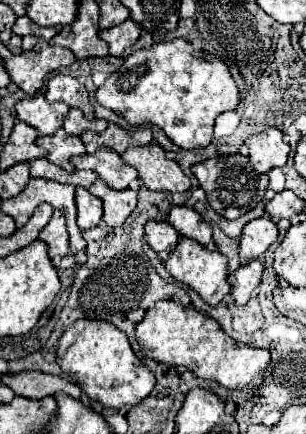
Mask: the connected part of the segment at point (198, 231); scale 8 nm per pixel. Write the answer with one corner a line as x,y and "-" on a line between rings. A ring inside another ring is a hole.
173,206
167,222
183,236
183,238
193,238
199,244
207,246
211,242
211,224
207,224
201,214
197,214
193,208
187,206

